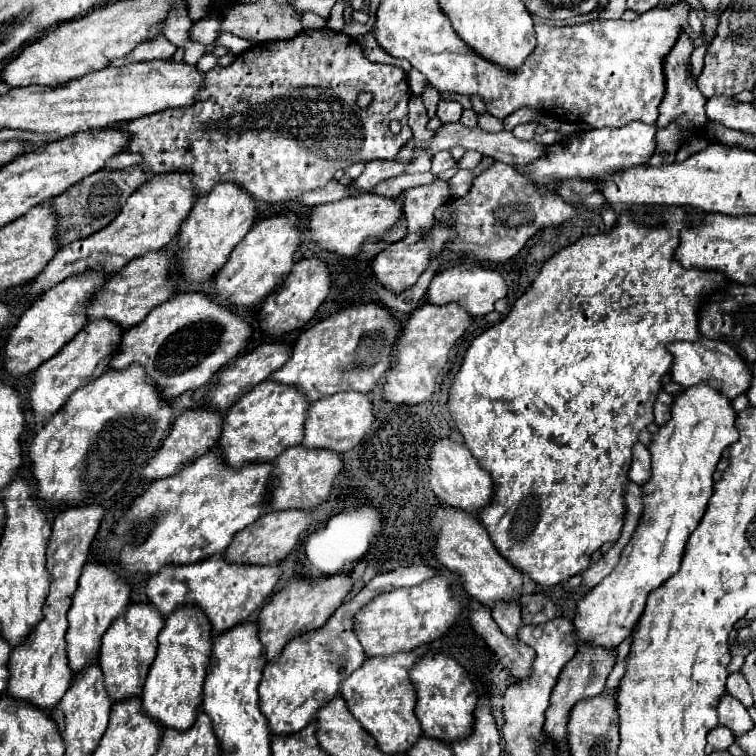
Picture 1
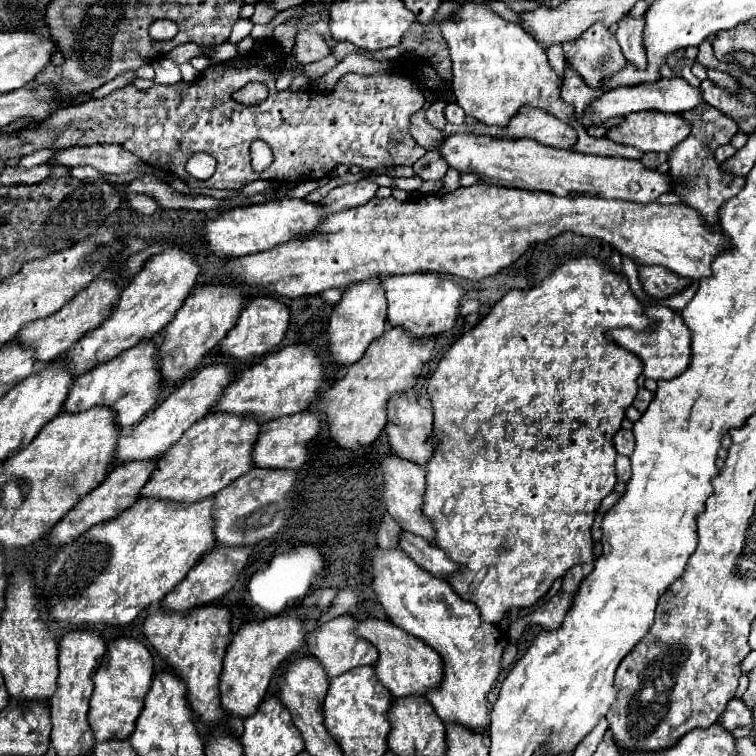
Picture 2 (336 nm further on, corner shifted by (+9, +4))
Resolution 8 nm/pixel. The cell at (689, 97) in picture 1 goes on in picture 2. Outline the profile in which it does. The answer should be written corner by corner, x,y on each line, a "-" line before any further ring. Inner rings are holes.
706,106
703,110
702,108
695,108
685,111
681,115
691,123
691,133
689,133
689,137
685,141
681,141
669,153
669,167
671,167
669,175
673,175
675,179
689,177
687,185
677,189
677,193
683,197
683,201
689,207
697,209
707,223
717,223
721,205
725,201
729,201
731,197
735,197
743,189
743,185
745,185
745,179
741,179
737,175
731,175
731,173
725,173
721,169
721,165
715,161
715,149
719,145
727,145
731,141
731,137
737,133
739,127
737,127
737,123
731,117
723,115
714,107

